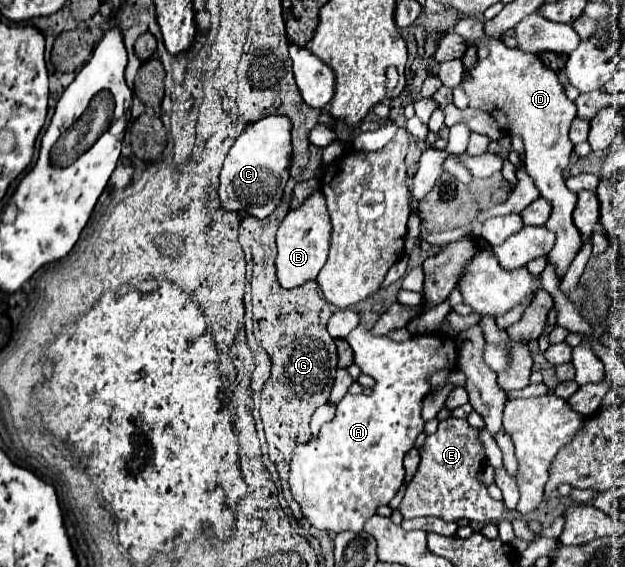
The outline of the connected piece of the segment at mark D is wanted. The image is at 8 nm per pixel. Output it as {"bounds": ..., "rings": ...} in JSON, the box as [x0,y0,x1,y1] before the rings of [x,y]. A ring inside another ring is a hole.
{"bounds":[454,18,582,278],"rings":[[[462,18],[454,30],[468,42],[482,44],[488,48],[488,58],[478,60],[470,70],[464,72],[460,88],[470,98],[470,108],[488,112],[504,132],[516,134],[524,140],[524,166],[528,176],[534,180],[542,198],[552,202],[552,214],[546,228],[556,234],[556,244],[548,254],[548,262],[556,268],[556,276],[564,278],[576,254],[582,248],[582,236],[572,222],[572,210],[576,206],[576,194],[566,188],[562,168],[568,166],[574,144],[568,138],[570,124],[576,118],[576,104],[566,96],[562,82],[556,72],[546,68],[534,54],[518,48],[508,48],[502,40],[490,38],[484,32],[484,24],[476,18]]]}

